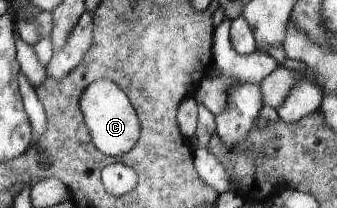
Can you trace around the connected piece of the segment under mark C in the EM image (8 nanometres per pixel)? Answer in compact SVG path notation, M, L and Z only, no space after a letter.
M100 77L92 81L78 99L80 112L91 133L94 145L98 151L107 156L121 156L128 153L138 141L141 127L135 109L128 96L111 78Z

